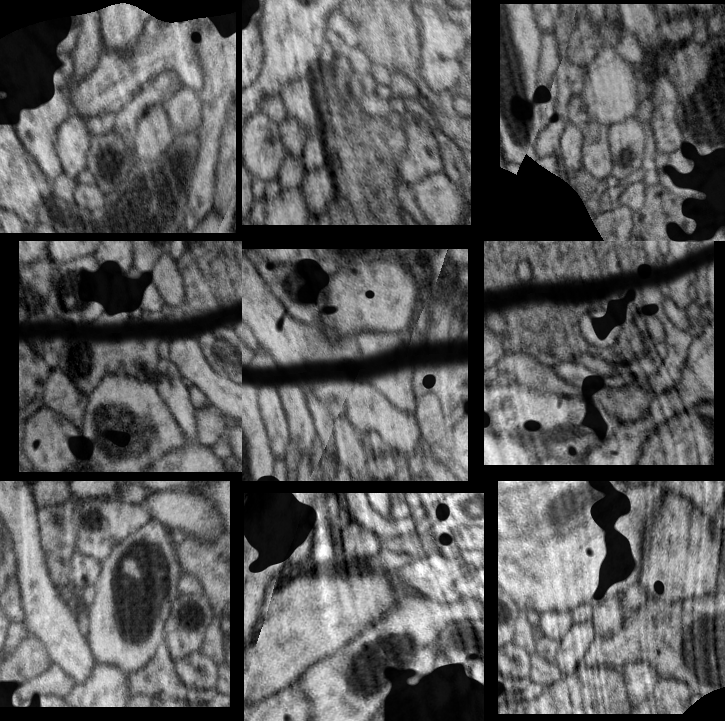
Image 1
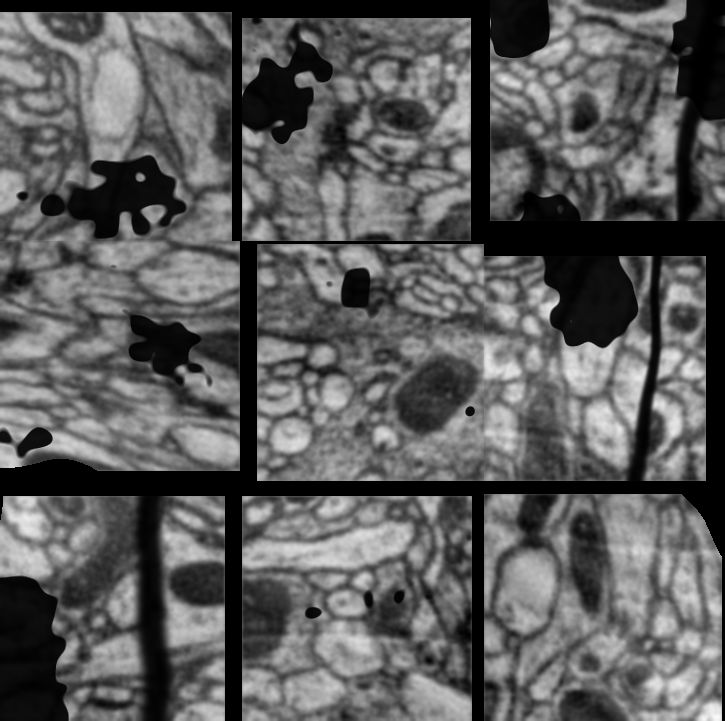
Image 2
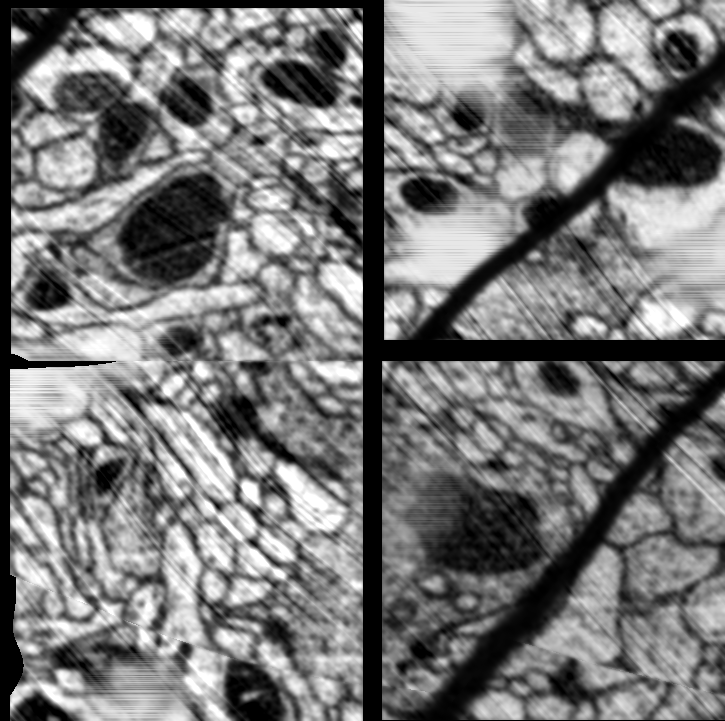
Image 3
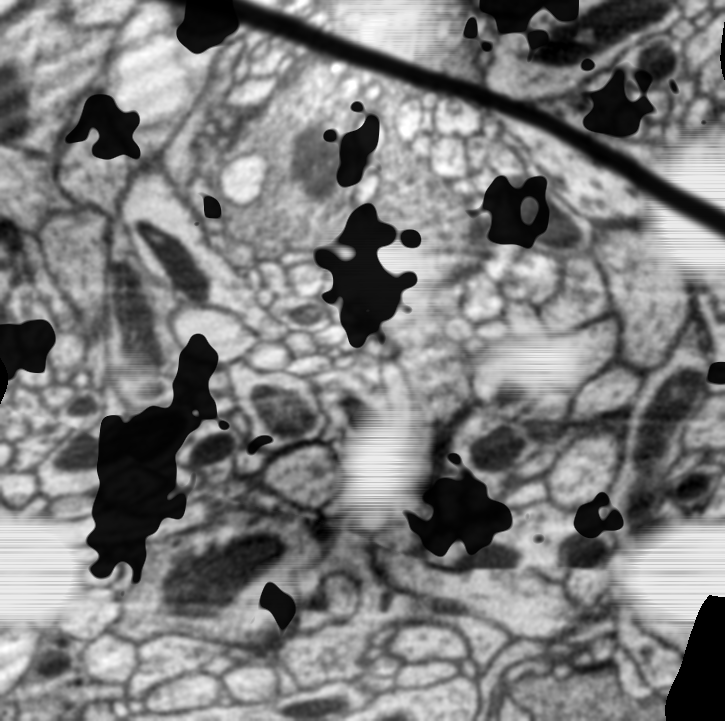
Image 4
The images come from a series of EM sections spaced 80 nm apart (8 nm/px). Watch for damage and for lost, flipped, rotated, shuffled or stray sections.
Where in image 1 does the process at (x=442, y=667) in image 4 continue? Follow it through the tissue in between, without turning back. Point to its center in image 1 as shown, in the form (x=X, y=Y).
(x=273, y=414)

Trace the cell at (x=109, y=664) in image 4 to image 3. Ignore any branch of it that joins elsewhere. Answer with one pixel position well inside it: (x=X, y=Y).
(x=240, y=266)

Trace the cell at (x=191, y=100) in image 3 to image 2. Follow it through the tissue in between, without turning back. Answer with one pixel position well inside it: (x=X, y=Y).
(x=300, y=527)

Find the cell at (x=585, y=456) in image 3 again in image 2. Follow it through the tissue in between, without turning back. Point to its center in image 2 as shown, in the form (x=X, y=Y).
(x=5, y=68)

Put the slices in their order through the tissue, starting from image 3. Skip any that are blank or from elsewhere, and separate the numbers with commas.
3, 1, 2, 4

